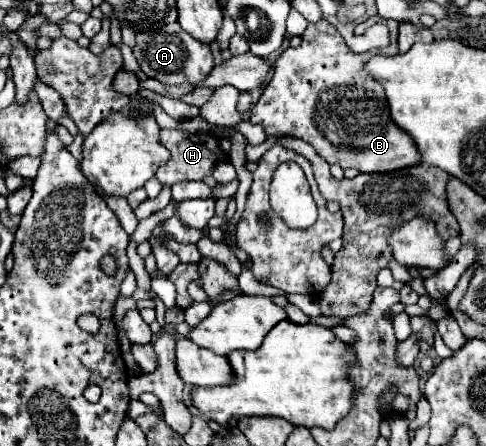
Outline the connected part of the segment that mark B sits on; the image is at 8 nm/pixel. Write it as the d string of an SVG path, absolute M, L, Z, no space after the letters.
M371 17L367 27L373 23L385 23L391 29L389 47L361 55L353 53L339 31L321 19L321 23L307 25L301 47L289 47L277 57L275 63L269 63L253 53L243 53L215 67L207 75L207 81L203 81L203 87L217 89L229 83L239 91L251 91L265 81L267 71L273 67L269 85L265 87L259 103L255 103L251 109L251 123L263 125L267 135L275 133L307 141L329 165L337 163L343 169L355 167L361 173L391 173L397 169L415 167L421 163L421 153L415 141L395 125L383 87L365 71L365 63L373 55L397 55L399 23L395 19Z

